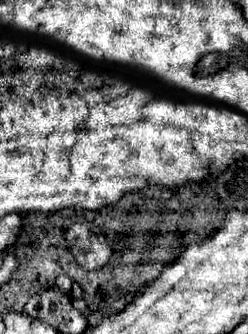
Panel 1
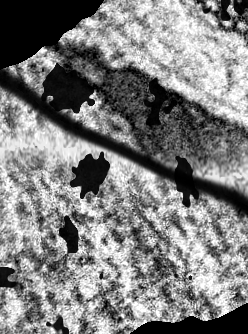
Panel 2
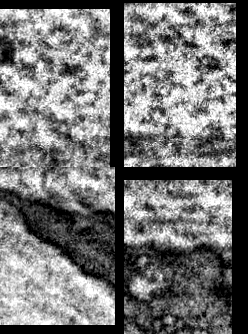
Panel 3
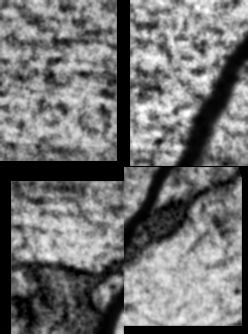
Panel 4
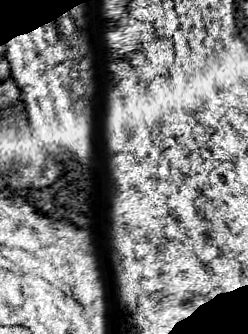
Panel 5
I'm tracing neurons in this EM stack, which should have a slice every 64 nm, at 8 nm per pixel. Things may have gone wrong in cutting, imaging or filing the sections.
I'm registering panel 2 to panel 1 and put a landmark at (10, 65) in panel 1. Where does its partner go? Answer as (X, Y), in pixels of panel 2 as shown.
(132, 294)

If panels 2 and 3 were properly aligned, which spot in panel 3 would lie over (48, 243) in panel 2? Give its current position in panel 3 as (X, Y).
(150, 42)

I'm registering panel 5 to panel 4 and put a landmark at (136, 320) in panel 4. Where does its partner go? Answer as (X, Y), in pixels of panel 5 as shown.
(16, 261)

